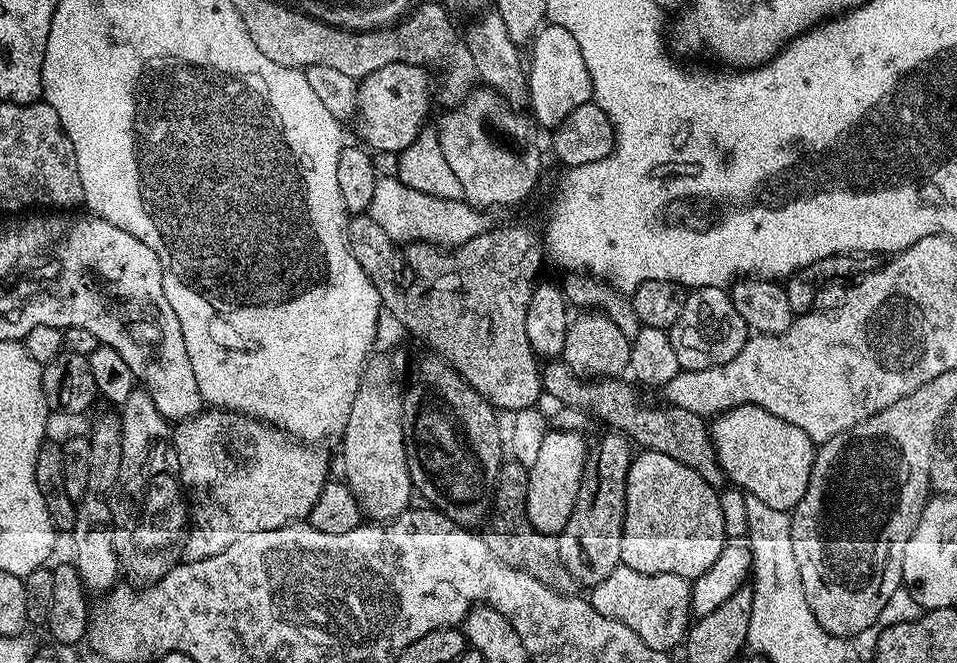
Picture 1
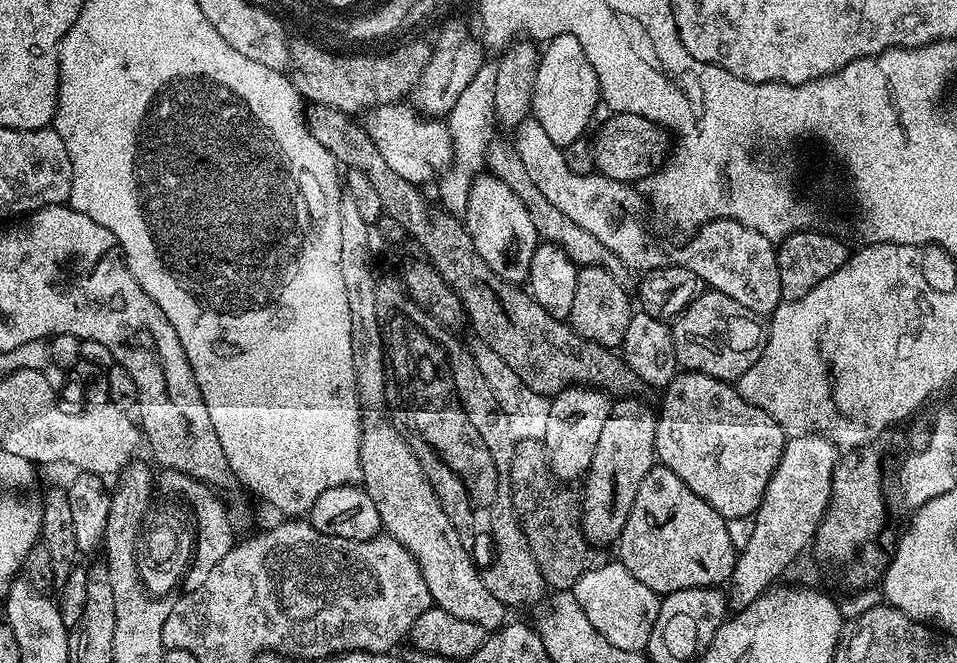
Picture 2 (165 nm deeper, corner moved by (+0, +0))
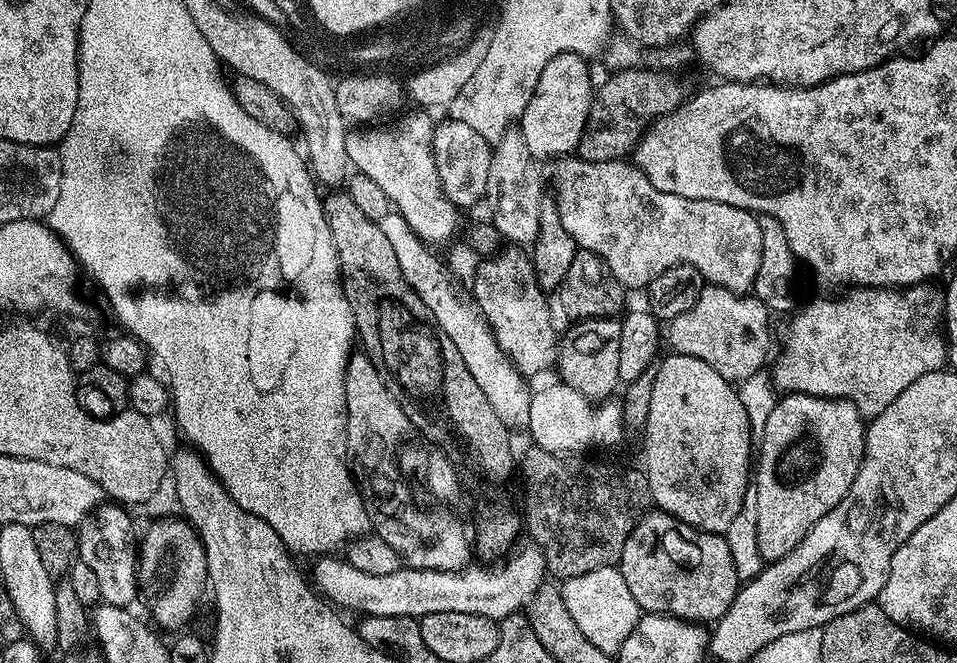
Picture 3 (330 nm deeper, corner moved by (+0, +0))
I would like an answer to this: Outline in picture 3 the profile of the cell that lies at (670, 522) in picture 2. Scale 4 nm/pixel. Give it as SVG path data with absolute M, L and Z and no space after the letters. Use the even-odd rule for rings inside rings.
M652 510L636 521L626 546L622 546L622 558L618 565L626 587L634 594L641 613L663 613L679 618L691 618L696 622L715 622L726 614L734 602L736 593L742 587L738 570L734 570L734 558L730 558L730 546L723 535L715 532L702 532L682 524L669 512Z

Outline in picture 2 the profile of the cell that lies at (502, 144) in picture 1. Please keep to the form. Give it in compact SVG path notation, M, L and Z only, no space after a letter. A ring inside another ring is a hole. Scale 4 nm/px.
M491 174L477 175L468 191L462 223L472 239L472 249L494 274L498 274L498 278L517 286L527 281L530 258L534 258L538 237L522 198L518 198L506 182Z

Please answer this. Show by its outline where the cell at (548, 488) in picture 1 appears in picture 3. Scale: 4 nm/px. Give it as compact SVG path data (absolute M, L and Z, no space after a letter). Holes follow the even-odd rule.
M605 318L603 320L582 320L579 321L578 328L581 332L576 332L568 341L561 343L558 348L558 369L560 368L559 379L563 383L581 393L590 402L604 402L615 390L616 384L621 383L618 374L618 350L620 349L620 320L616 318Z

